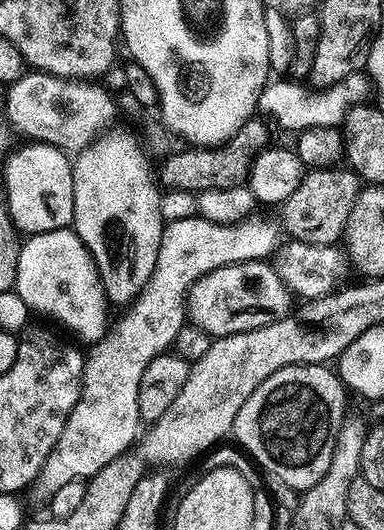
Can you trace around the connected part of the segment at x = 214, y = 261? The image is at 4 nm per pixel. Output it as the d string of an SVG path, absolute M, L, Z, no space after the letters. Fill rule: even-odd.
M255 212L249 218L231 226L212 224L197 216L165 223L160 240L158 263L146 289L133 305L134 312L119 326L118 332L107 333L105 339L91 349L94 351L85 355L86 367L82 373L80 400L64 424L64 432L60 432L60 440L56 448L52 448L48 460L42 465L40 482L47 486L47 491L53 492L56 488L60 488L60 484L68 484L72 480L88 480L96 476L106 464L112 464L112 460L116 460L135 445L139 437L138 426L140 427L138 417L140 378L144 376L144 368L148 368L148 364L152 364L156 356L167 353L171 349L175 336L180 332L184 322L178 317L181 314L183 317L184 310L183 307L181 310L178 305L181 302L183 305L184 299L194 285L213 270L237 262L266 260L279 249L279 223L277 221L274 223L270 218L261 218L260 214Z

